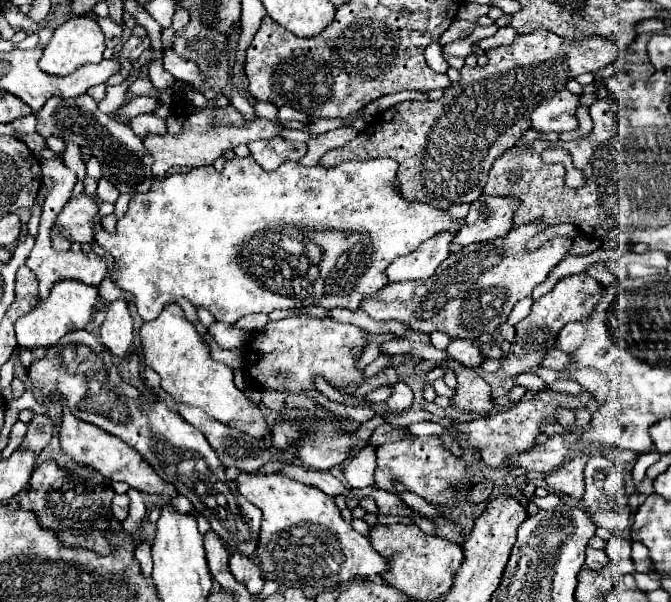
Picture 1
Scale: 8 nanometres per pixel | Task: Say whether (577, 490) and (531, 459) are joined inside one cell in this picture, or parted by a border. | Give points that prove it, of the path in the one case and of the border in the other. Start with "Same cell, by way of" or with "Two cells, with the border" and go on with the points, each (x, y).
Two cells, with the border (542, 477), (553, 472), (573, 454)

